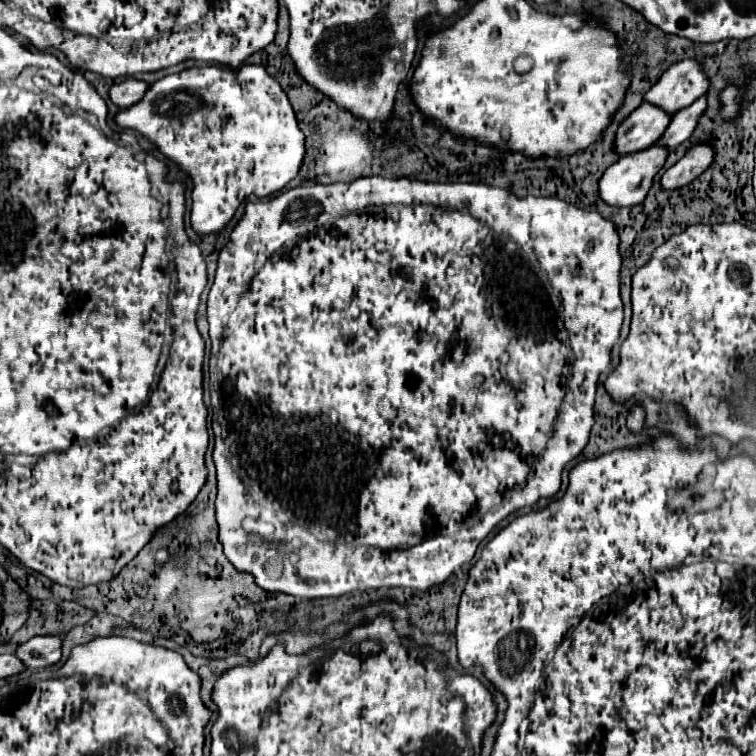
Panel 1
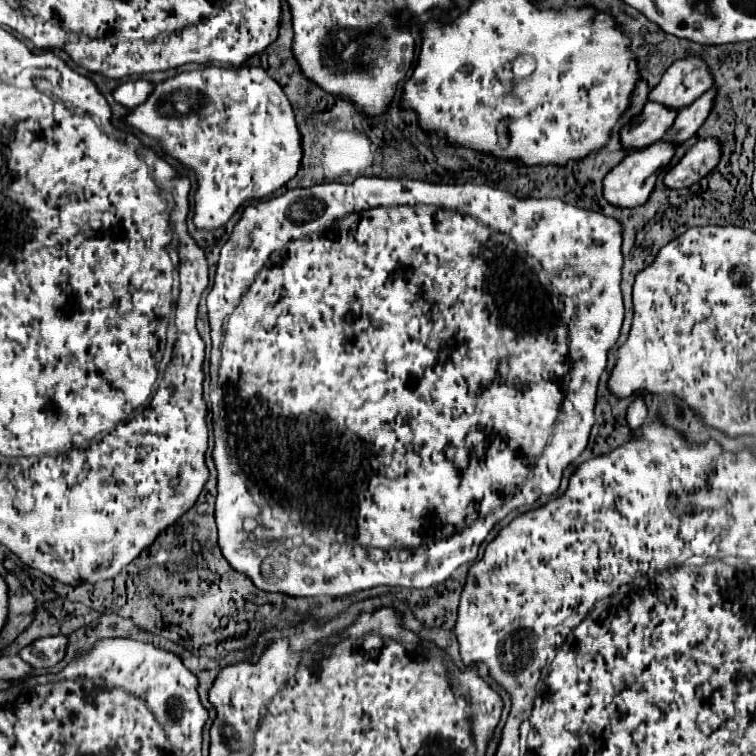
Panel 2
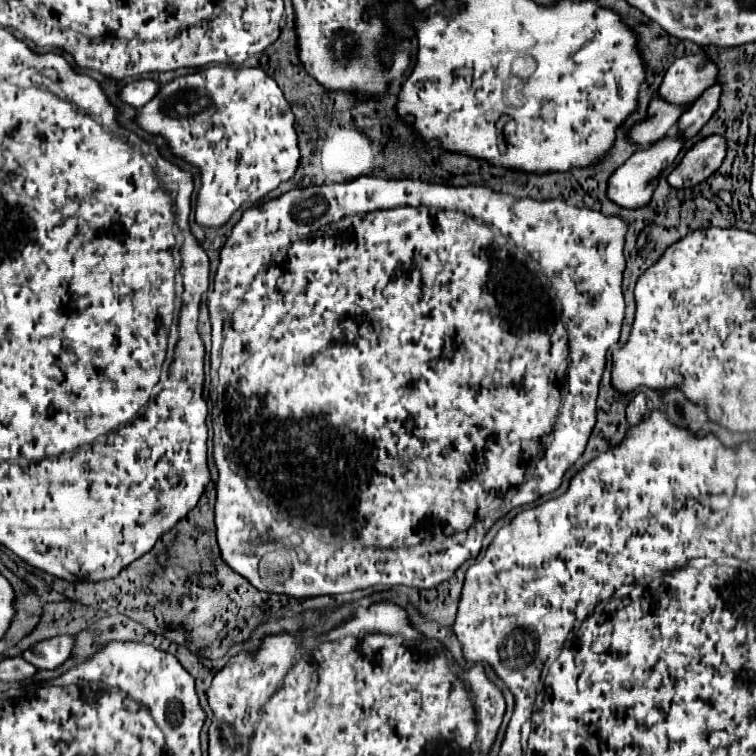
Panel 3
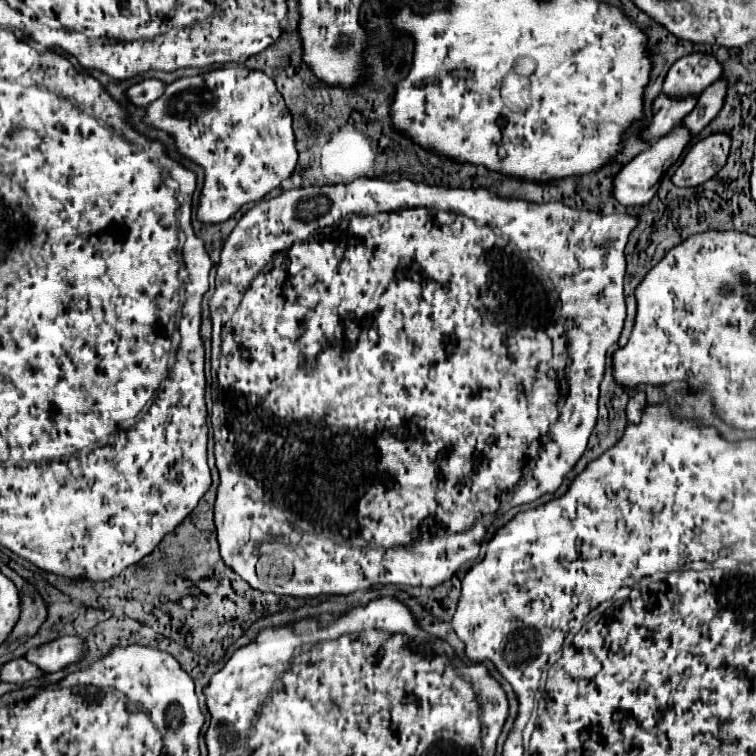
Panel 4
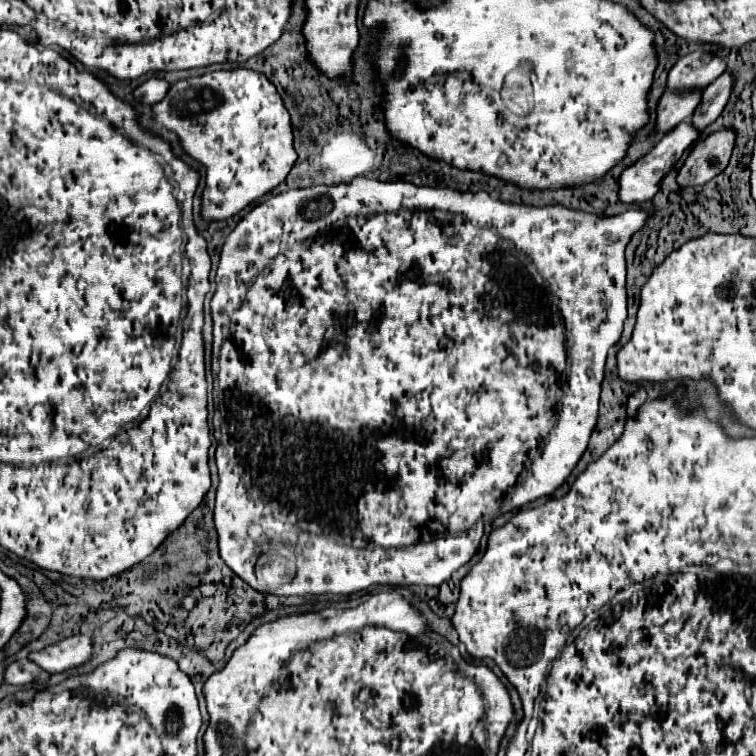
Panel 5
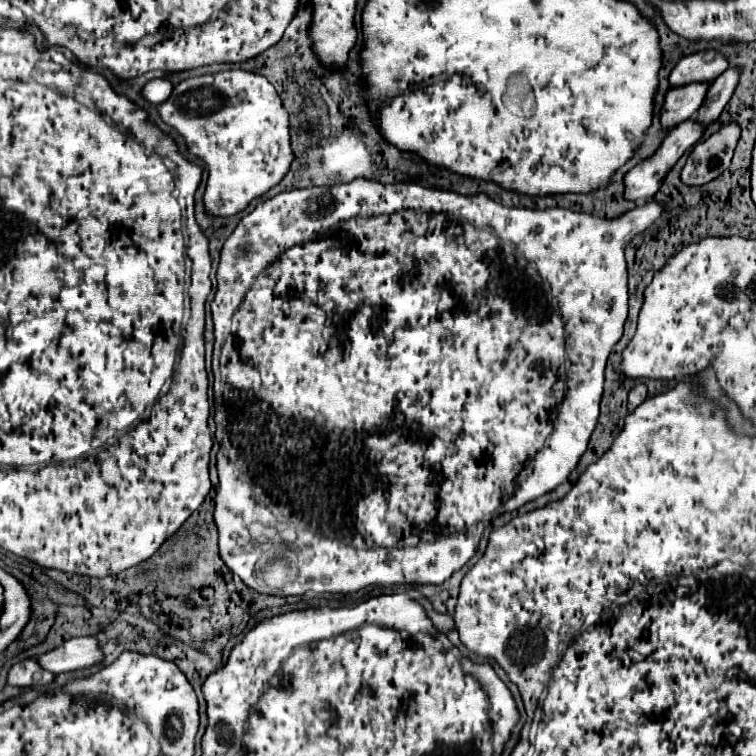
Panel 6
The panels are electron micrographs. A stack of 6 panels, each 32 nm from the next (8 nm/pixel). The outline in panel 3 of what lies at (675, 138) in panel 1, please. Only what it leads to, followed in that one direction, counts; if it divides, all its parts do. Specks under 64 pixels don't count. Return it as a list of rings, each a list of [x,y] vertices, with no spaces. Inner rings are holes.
[[[716,82],[714,86],[702,92],[702,96],[692,104],[688,112],[684,112],[684,116],[680,116],[678,128],[682,130],[684,138],[694,138],[702,130],[702,126],[716,114],[720,106],[720,94],[722,86]]]

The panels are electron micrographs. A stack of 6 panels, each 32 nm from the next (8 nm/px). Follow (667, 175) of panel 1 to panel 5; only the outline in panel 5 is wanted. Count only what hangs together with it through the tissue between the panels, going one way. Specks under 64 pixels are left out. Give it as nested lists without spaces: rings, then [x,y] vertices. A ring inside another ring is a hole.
[[[724,128],[722,132],[710,134],[706,140],[698,140],[694,144],[694,148],[690,150],[684,166],[678,170],[678,184],[680,186],[700,186],[700,184],[710,182],[718,174],[722,174],[730,162],[734,144],[736,144],[736,130],[734,128]]]

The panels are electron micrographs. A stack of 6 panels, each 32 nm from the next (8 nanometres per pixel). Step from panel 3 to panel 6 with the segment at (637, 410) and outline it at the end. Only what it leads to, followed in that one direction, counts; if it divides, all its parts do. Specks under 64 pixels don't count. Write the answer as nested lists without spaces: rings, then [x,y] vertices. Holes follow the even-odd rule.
[[[638,384],[638,386],[634,386],[634,388],[630,390],[630,400],[628,400],[628,412],[634,412],[634,408],[636,408],[638,404],[642,404],[642,402],[644,402],[646,394],[648,394],[648,390],[646,390],[646,386],[644,386],[644,384]]]

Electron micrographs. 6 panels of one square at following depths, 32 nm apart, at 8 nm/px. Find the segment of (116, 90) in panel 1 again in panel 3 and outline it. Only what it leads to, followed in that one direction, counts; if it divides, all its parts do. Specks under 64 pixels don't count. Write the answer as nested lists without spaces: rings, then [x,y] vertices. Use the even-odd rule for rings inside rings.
[[[138,80],[138,82],[132,82],[132,84],[122,88],[120,100],[134,106],[134,108],[142,108],[158,92],[160,92],[160,82],[156,82],[156,80]]]

